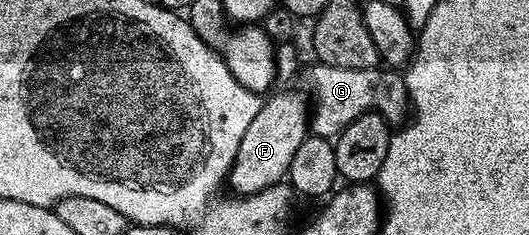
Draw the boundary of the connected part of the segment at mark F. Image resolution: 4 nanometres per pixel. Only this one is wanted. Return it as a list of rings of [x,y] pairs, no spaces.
[[[297,92],[274,94],[264,99],[261,111],[253,116],[228,174],[228,187],[231,186],[234,189],[232,191],[240,197],[259,194],[267,187],[278,185],[288,175],[297,148],[309,136],[308,99],[306,102],[304,96]]]

